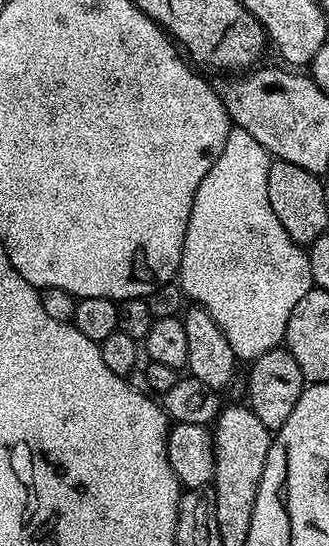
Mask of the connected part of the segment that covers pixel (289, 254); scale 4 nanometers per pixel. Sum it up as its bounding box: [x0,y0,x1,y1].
[177,127,313,351]

